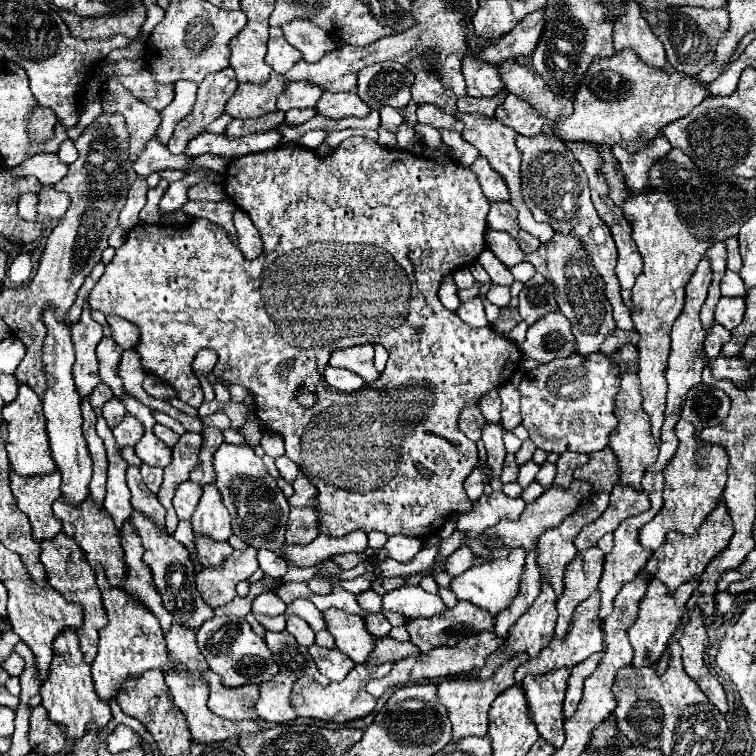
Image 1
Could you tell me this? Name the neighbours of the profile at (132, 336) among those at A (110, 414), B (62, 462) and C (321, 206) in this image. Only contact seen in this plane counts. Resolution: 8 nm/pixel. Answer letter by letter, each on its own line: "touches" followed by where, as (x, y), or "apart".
A: apart
B: apart
C: touches (131, 322)

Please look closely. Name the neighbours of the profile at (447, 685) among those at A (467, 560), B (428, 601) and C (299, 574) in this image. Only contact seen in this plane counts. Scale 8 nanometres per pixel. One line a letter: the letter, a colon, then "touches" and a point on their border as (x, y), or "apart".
A: apart
B: apart
C: apart

